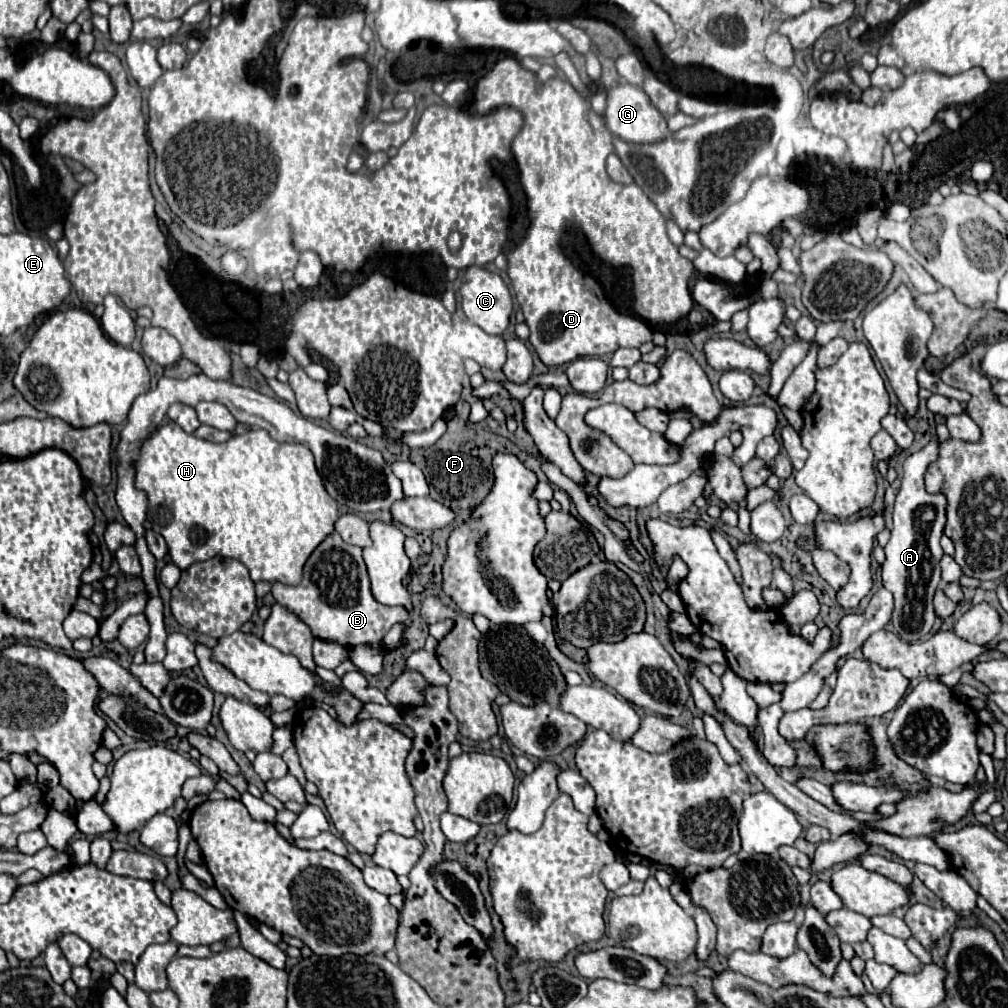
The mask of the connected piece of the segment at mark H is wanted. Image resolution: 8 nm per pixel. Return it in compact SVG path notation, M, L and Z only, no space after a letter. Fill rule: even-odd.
M170 421L142 445L136 487L148 493L148 521L152 523L152 531L166 539L168 555L176 567L188 569L214 555L232 557L248 567L254 583L280 581L298 585L306 559L334 531L338 519L338 503L326 493L310 449L278 443L264 429L234 435L226 443L212 443L186 433Z

